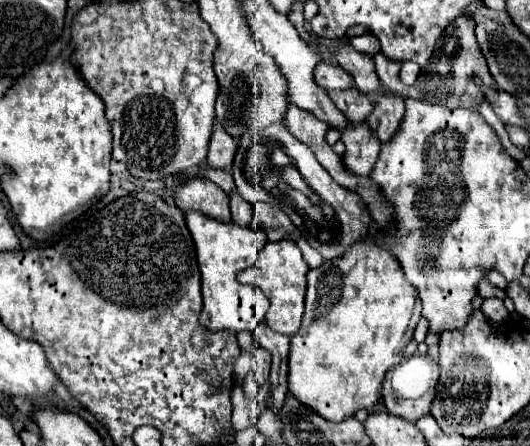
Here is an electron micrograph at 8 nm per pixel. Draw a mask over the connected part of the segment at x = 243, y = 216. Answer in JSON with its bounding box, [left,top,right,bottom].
[229,188,253,224]

